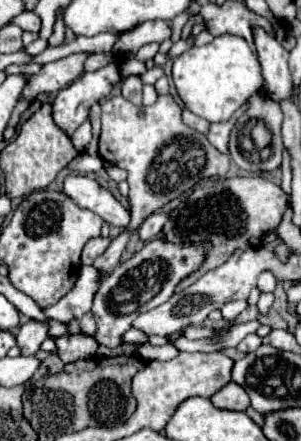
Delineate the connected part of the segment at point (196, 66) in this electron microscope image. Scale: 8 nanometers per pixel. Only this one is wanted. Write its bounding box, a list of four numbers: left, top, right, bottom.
[172,35,264,123]

